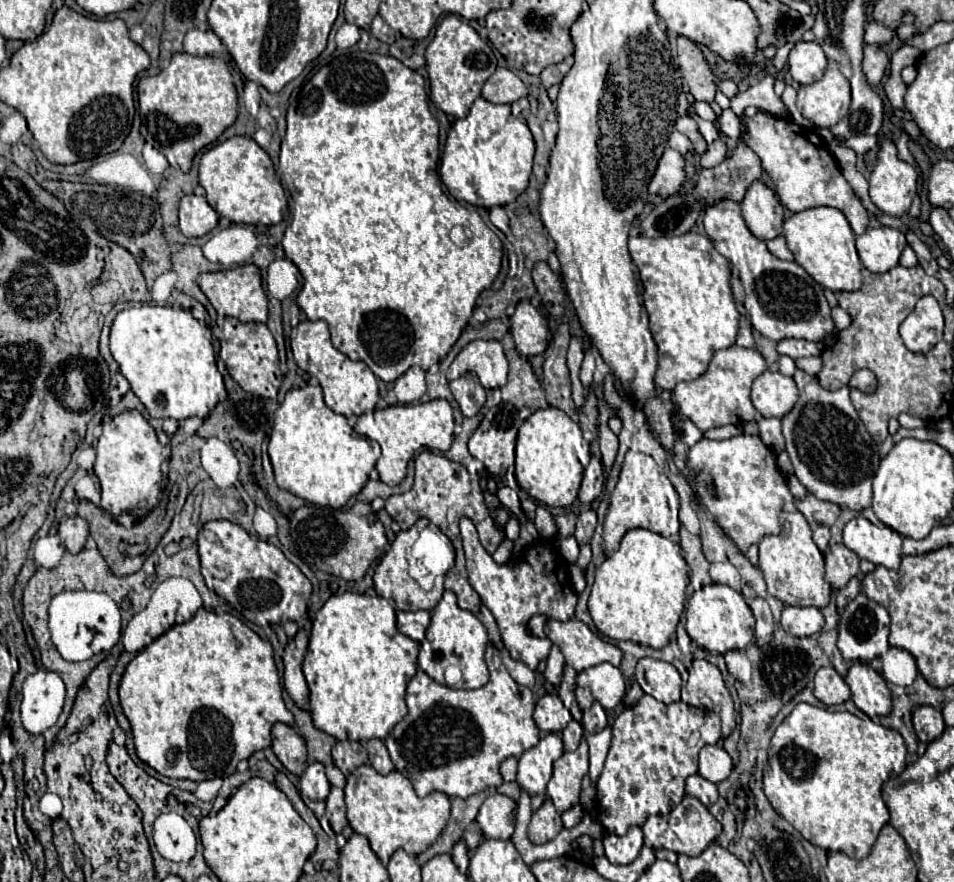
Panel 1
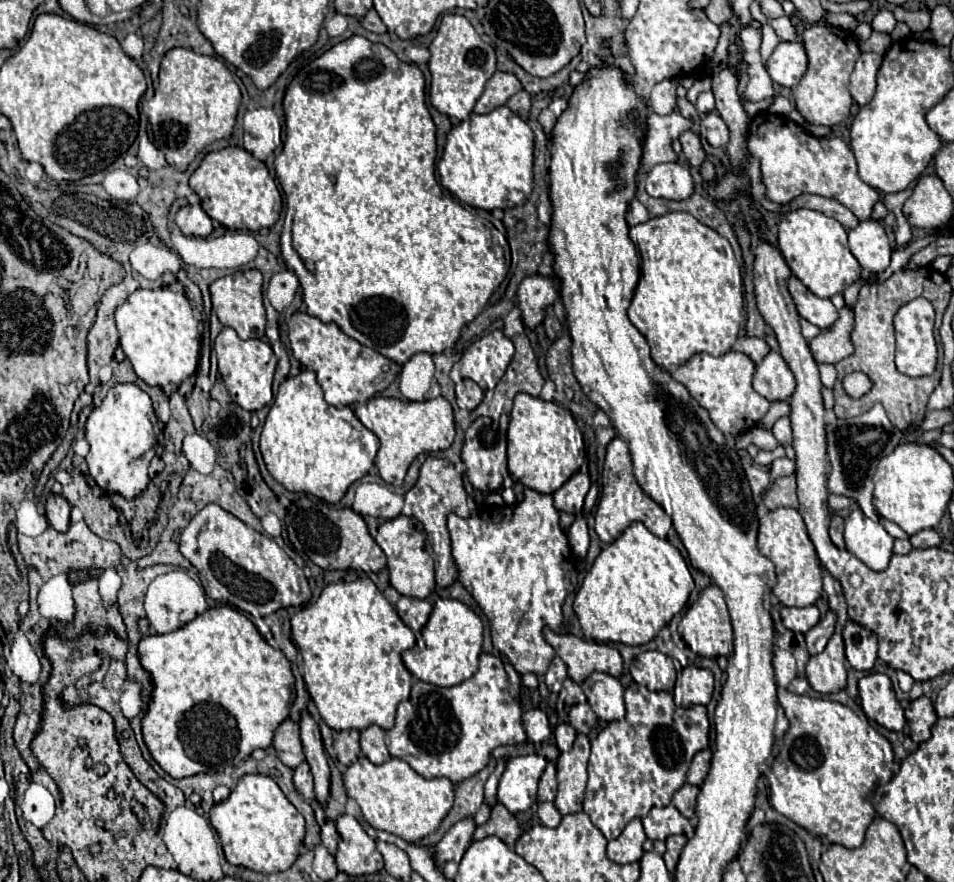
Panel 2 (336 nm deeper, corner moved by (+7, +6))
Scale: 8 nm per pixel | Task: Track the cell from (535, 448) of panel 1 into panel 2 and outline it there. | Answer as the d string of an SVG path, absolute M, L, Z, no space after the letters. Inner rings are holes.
M518 394L507 430L507 466L514 480L542 494L554 494L585 461L584 440L574 416L556 402Z

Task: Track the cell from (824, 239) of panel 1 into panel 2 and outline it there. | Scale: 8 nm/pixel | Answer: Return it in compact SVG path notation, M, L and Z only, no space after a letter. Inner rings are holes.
M802 208L784 214L778 224L778 248L792 274L820 298L832 298L834 294L844 292L844 288L856 282L862 274L858 260L848 248L844 226L816 210Z

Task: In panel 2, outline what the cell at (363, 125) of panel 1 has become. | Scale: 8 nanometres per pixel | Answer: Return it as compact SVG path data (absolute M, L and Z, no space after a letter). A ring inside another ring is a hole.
M352 36L338 42L320 58L304 66L290 82L284 96L286 114L286 140L284 150L276 156L274 168L276 178L286 194L286 220L280 236L282 258L288 270L292 270L302 286L302 298L308 306L308 314L320 318L322 322L336 322L340 330L360 344L374 348L396 364L404 364L418 352L440 354L452 348L460 336L460 330L470 324L488 304L492 292L502 284L508 274L504 250L492 238L490 228L484 226L480 218L462 208L450 192L436 184L434 162L436 162L436 128L426 106L426 80L416 64L406 64L396 58L396 54L384 44L374 44L364 36Z

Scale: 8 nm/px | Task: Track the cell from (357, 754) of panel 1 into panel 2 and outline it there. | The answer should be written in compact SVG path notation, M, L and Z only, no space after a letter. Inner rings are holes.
M342 730L334 732L334 752L340 764L350 766L354 760L360 758L360 732L358 730Z

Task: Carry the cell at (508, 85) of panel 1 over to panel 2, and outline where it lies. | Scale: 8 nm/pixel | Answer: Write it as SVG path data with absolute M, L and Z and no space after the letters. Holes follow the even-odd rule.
M494 72L494 76L488 80L484 94L474 106L476 114L488 114L498 106L504 106L518 90L522 90L520 80L510 72Z

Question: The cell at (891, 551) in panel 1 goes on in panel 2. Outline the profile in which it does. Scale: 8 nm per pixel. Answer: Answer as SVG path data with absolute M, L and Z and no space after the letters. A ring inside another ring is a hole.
M854 510L846 520L844 540L848 552L860 558L868 568L876 572L886 570L892 556L894 538L882 528L882 524L876 524L860 510Z

